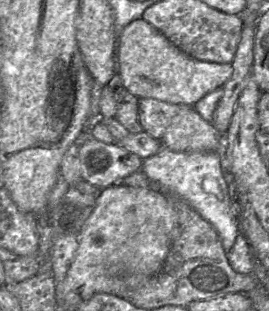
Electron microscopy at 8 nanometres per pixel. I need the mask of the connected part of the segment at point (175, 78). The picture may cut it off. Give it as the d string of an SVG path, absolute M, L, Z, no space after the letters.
M142 18L124 27L118 61L123 85L131 94L172 104L194 105L211 91L222 88L233 73L231 63L208 62L189 56Z

